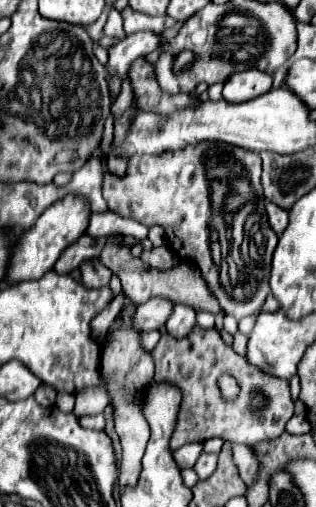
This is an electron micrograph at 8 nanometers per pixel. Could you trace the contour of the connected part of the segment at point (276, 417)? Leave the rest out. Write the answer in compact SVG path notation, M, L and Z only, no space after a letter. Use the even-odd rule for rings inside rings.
M195 327L191 331L189 337L183 339L175 339L169 333L165 333L161 337L161 341L157 343L157 347L153 349L153 359L155 359L155 379L163 379L169 381L173 385L177 385L183 391L183 401L181 401L181 411L177 417L177 427L173 431L171 437L171 449L179 449L185 443L193 443L193 441L205 441L209 437L221 437L225 441L233 441L233 443L245 443L245 445L257 445L259 441L265 439L275 439L285 431L285 423L293 417L293 399L291 399L291 391L289 391L289 381L279 379L275 375L269 375L265 371L261 371L259 367L251 365L243 355L235 353L231 347L225 345L225 341L221 339L221 335L217 333L217 329L201 329ZM223 375L231 375L237 383L239 383L239 395L235 401L227 401L221 395L221 387L219 387L219 379ZM251 389L261 389L267 397L269 403L263 411L251 411L249 409L249 393Z

